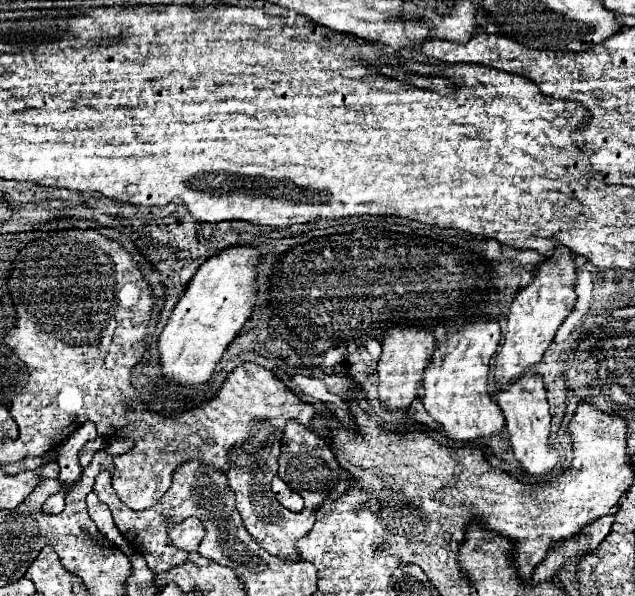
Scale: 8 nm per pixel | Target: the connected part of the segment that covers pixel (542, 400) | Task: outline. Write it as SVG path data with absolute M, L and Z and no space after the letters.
M525 373L521 375L515 383L505 385L497 393L497 405L501 407L505 415L505 427L509 431L509 439L515 451L517 461L529 471L529 473L549 473L555 463L559 461L557 451L549 449L547 439L549 439L549 423L551 423L551 413L549 413L549 403L545 397L545 385L543 377L537 373Z

